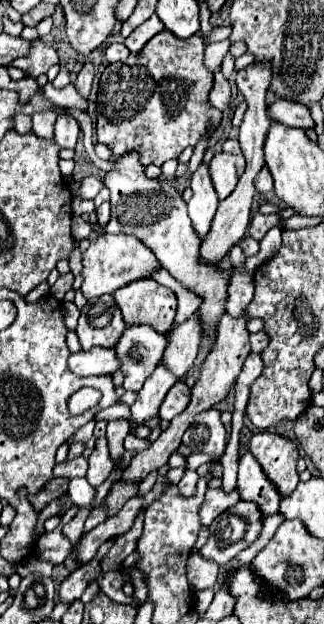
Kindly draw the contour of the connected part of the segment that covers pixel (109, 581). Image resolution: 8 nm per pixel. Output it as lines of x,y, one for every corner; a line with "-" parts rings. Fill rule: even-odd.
108,571
108,573
102,573
102,575
98,577
100,589
102,589
112,601
124,603
124,605
132,605
132,607
140,607
140,603
136,603
134,597
124,595
122,583
124,583
124,579
122,579
122,573
120,573
120,571

